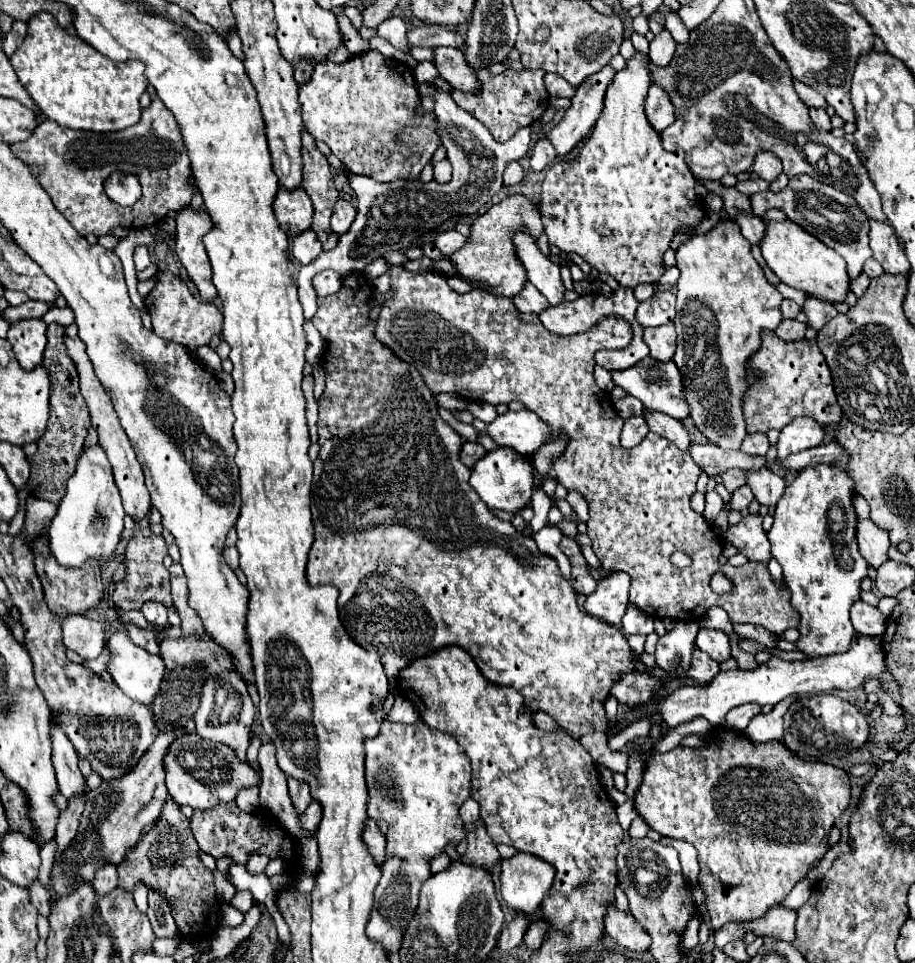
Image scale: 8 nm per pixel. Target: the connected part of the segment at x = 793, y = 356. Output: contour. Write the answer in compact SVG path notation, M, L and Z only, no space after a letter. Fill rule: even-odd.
M772 331L762 333L762 351L758 351L748 361L748 381L750 393L744 397L744 417L748 423L748 433L770 429L782 429L794 417L814 417L822 425L838 425L842 419L842 409L836 401L830 369L814 339L802 341L782 341Z

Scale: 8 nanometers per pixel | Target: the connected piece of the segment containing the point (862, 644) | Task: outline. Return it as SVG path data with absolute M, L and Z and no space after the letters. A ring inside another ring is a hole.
M858 637L852 641L848 653L814 657L806 661L784 661L772 657L768 663L758 665L758 669L736 669L722 671L710 683L678 687L670 695L648 705L650 713L660 713L668 727L688 723L694 717L704 717L710 725L724 725L724 715L738 705L758 703L758 705L776 705L790 695L818 695L832 691L848 691L860 687L870 677L880 677L886 669L884 657L880 653L880 639L876 637Z

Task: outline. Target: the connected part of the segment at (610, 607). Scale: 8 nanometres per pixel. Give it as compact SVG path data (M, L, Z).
M616 571L602 579L592 595L588 595L584 609L588 615L598 617L614 627L622 625L622 617L628 607L628 589L630 575L624 571Z

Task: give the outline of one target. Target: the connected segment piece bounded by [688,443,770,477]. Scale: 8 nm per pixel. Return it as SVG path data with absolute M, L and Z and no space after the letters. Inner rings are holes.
M692 443L688 447L688 453L692 457L692 461L708 475L708 477L716 477L722 475L728 469L744 469L744 471L758 471L758 469L770 469L768 467L768 459L760 457L760 455L748 455L744 451L724 451L718 449L716 445L698 445Z

